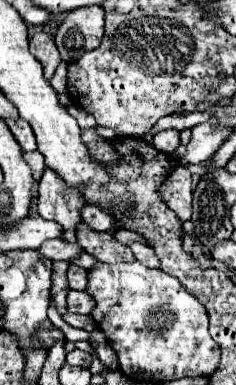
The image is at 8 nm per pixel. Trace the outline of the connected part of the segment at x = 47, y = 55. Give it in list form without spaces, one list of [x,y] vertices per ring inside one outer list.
[[[38,32],[30,38],[30,52],[40,60],[40,64],[44,66],[44,78],[50,80],[58,68],[58,64],[62,62],[60,60],[60,54],[58,54],[58,48],[52,40],[50,34],[46,32]]]

